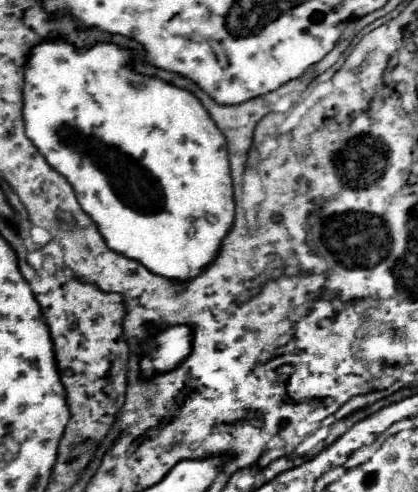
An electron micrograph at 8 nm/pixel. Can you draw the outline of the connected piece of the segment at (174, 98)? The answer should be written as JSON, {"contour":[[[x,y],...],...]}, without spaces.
{"contour":[[[57,38],[57,42],[41,42],[31,48],[29,58],[23,66],[25,70],[25,84],[23,84],[23,120],[25,120],[25,134],[35,144],[35,148],[43,154],[47,164],[57,170],[67,182],[73,186],[75,194],[79,196],[81,208],[95,220],[101,236],[105,238],[107,246],[127,258],[139,260],[147,270],[177,280],[191,280],[195,278],[207,264],[211,264],[217,256],[219,244],[223,236],[229,232],[233,224],[235,204],[233,204],[233,186],[229,176],[229,158],[225,148],[225,136],[219,132],[215,122],[211,120],[209,112],[203,108],[199,98],[185,88],[177,88],[161,78],[143,76],[133,70],[133,52],[129,48],[121,48],[111,42],[97,42],[87,50],[79,50],[75,44],[67,42],[65,38]]]}

